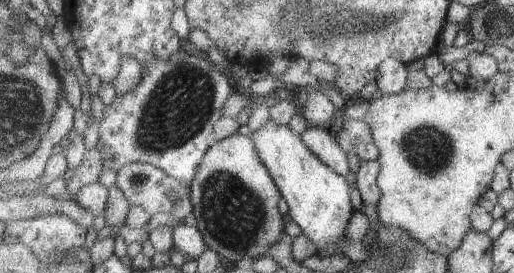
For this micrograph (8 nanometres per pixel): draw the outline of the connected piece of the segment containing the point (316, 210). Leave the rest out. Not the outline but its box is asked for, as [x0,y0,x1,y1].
[250,120,356,256]

